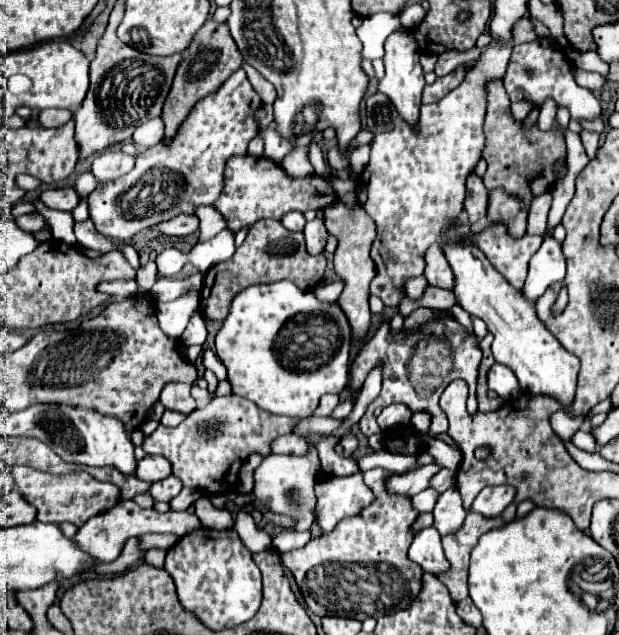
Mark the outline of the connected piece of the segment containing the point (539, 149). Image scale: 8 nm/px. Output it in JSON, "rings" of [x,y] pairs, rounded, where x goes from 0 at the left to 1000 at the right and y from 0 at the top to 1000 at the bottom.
{"rings":[[[795,129],[788,142],[788,176],[782,192],[782,249],[788,255],[788,268],[782,274],[782,290],[788,299],[811,296],[821,306],[834,306],[840,315],[856,321],[863,309],[872,309],[895,293],[898,277],[892,258],[901,249],[914,246],[911,217],[895,205],[872,208],[866,198],[859,205],[843,205],[843,195],[824,183],[824,157],[814,145],[811,129]]]}

